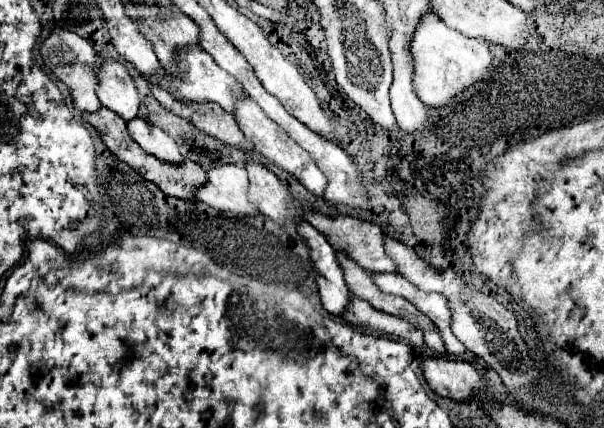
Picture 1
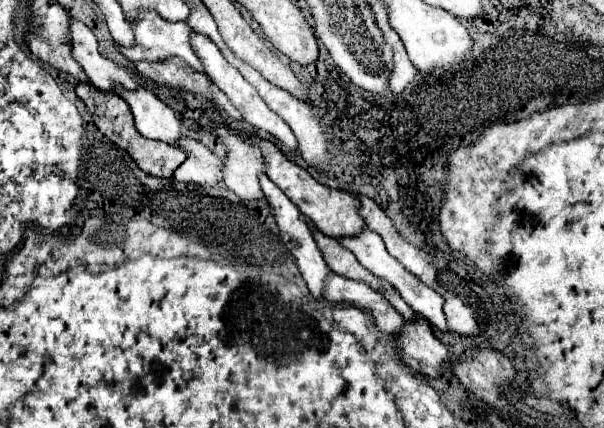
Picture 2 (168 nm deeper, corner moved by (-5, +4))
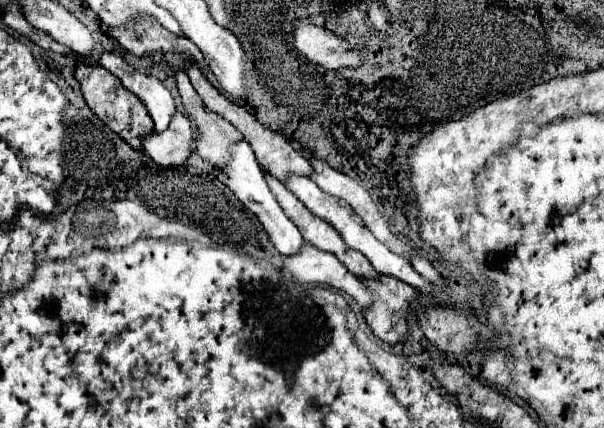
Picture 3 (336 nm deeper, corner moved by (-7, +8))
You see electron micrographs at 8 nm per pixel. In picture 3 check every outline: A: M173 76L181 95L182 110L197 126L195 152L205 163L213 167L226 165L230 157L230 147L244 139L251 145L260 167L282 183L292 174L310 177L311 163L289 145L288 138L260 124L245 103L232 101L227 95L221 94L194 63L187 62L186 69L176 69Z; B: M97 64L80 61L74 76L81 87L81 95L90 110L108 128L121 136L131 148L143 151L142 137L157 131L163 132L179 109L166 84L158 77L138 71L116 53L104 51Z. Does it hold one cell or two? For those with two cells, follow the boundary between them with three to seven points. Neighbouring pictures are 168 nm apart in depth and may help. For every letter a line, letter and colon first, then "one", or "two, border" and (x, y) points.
A: two, border (184, 69), (183, 71), (201, 101), (209, 109), (224, 117), (244, 138)
B: two, border (97, 63), (113, 74), (142, 101), (150, 116), (154, 130)

